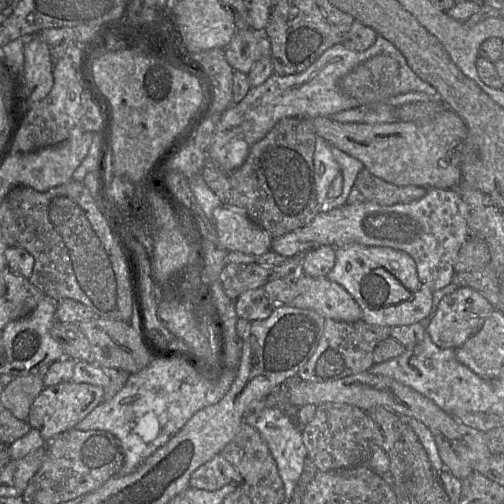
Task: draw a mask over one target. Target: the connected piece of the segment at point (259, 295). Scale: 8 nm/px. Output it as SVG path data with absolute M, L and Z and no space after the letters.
M263 287L243 291L235 299L238 318L244 318L249 322L268 318L273 309L274 304Z

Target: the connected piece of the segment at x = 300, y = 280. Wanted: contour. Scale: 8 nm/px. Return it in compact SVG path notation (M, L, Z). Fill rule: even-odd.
M300 271L292 277L297 287L292 306L314 310L325 319L346 322L361 320L361 308L340 284L326 277L311 277Z

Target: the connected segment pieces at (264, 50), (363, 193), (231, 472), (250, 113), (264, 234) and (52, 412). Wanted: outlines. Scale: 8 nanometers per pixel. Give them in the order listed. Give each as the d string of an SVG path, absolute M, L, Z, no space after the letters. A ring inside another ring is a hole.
M236 30L224 50L226 60L233 70L248 74L255 62L271 56L271 43L263 32Z
M363 168L351 189L346 204L372 202L382 206L410 203L423 198L427 188L419 186L397 186L379 178Z
M219 453L191 474L189 486L215 491L229 484L238 486L242 482L239 471Z
M378 35L376 41L364 51L352 51L345 48L342 43L336 44L327 49L305 71L287 76L274 73L263 84L250 88L237 105L231 105L225 110L212 136L208 148L208 159L222 171L233 171L242 166L250 148L264 138L281 119L329 117L332 114L361 106L357 99L342 91L340 80L359 64L376 55L389 55L399 63L399 78L395 95L416 91L438 97L436 88L417 76L402 52L382 35Z
M221 205L212 212L217 238L227 251L254 256L271 250L273 237L239 208Z
M72 380L44 387L30 407L27 422L32 429L39 431L46 442L50 442L61 433L73 429L103 401L103 396L103 387L88 383L75 383Z

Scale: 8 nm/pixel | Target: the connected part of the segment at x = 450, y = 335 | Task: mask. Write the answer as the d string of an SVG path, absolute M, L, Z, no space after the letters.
M459 286L440 300L434 314L424 323L426 332L438 347L457 349L481 329L494 309L479 291L471 287Z

